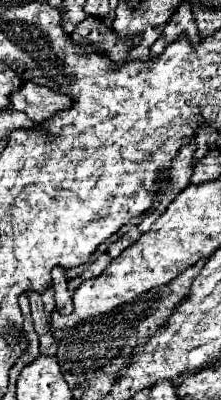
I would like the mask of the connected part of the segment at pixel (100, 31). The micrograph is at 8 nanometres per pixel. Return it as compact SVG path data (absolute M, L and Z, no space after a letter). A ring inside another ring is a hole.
M87 16L75 28L71 38L75 42L87 42L97 46L101 52L109 54L109 58L119 66L127 60L127 50L131 50L131 46L135 46L135 42L139 40L139 38L119 38L119 34L115 34L115 30L111 30L105 24L105 20L97 16Z

